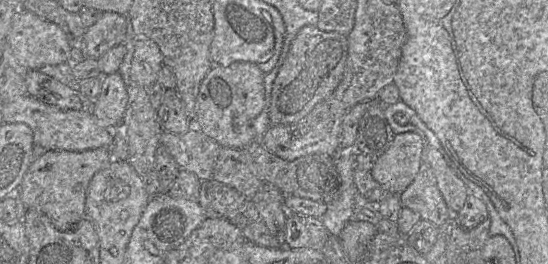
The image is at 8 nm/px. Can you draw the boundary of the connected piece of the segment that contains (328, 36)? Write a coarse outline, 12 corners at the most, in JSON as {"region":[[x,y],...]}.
{"region":[[302,27],[274,79],[270,125],[298,122],[341,81],[347,37]]}

